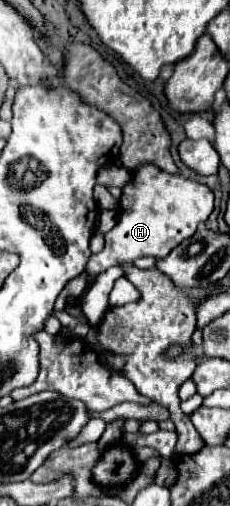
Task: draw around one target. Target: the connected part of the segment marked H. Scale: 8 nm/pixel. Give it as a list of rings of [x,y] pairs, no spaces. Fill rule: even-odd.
[[[145,164],[145,168],[133,172],[131,182],[123,188],[119,220],[115,228],[105,234],[105,248],[89,258],[87,274],[97,276],[97,272],[105,272],[105,268],[133,262],[141,256],[167,256],[177,244],[193,236],[197,226],[205,222],[211,212],[213,192],[205,184]]]

